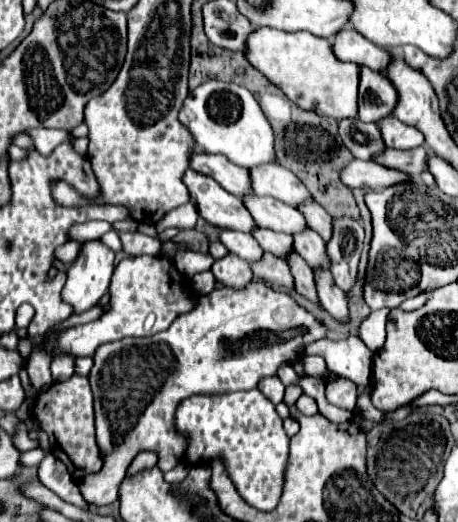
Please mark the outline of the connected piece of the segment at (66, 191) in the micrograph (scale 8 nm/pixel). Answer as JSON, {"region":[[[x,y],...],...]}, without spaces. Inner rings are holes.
{"region":[[[55,183],[53,185],[53,197],[61,203],[61,205],[81,205],[85,203],[69,185],[65,183]]]}

